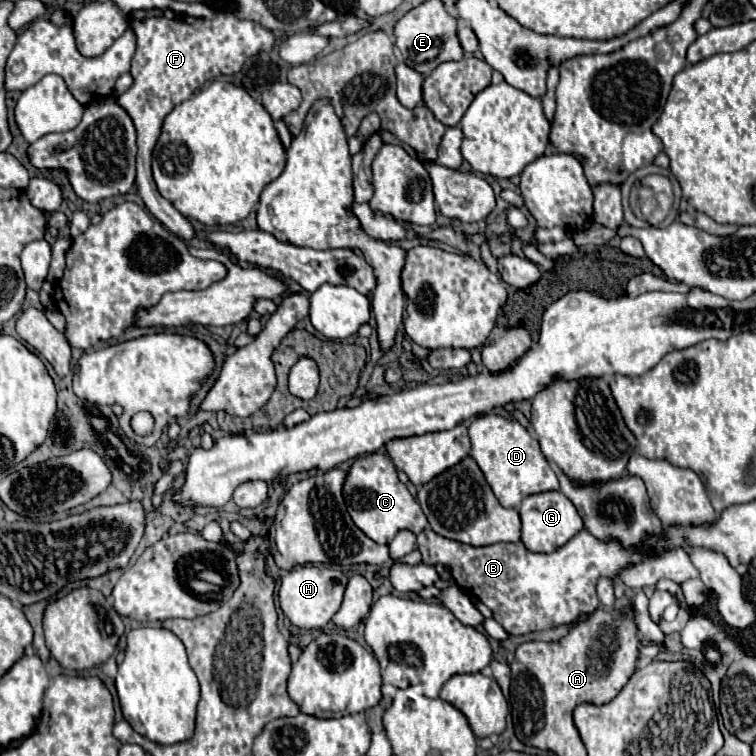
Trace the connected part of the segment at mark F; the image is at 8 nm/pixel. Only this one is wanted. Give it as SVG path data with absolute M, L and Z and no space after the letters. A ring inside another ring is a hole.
M138 10L130 14L130 28L138 38L136 54L132 58L132 78L134 84L122 96L114 96L116 102L130 114L138 132L138 164L136 164L136 186L150 214L160 220L176 236L190 240L194 238L194 226L166 200L160 196L152 170L150 158L154 144L160 136L162 122L166 114L194 90L202 88L206 82L218 76L230 76L242 70L244 62L262 50L270 50L274 44L274 34L252 20L238 20L234 14L220 12L218 18L194 18L188 14L178 14L174 10Z

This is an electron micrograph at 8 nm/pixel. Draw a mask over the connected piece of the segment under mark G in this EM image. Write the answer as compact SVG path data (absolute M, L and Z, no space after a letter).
M556 490L526 496L520 504L520 518L522 518L522 542L532 552L554 552L584 528L580 514L574 510L574 504L562 492Z

